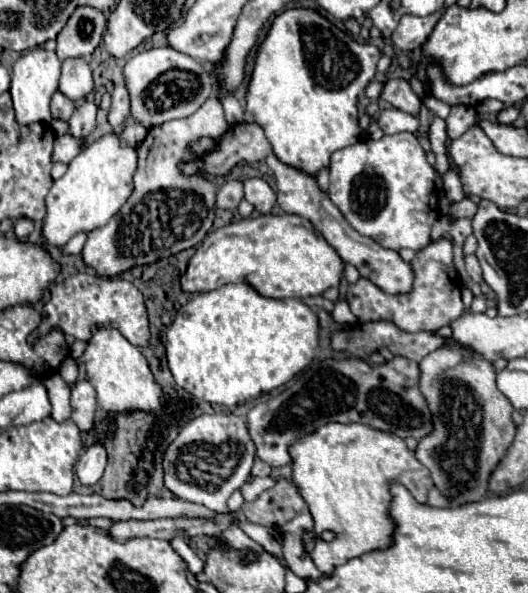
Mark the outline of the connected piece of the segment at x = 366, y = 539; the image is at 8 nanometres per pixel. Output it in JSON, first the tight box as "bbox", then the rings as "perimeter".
{"bbox":[289,425,433,577],"perimeter":[[[323,425],[321,429],[313,431],[309,437],[303,437],[289,449],[293,457],[293,483],[301,489],[301,495],[313,515],[315,521],[315,533],[329,529],[337,537],[329,543],[317,539],[317,545],[311,553],[313,563],[317,569],[331,577],[333,569],[337,565],[347,563],[353,557],[361,557],[371,551],[383,551],[393,545],[393,531],[395,521],[391,517],[391,485],[401,483],[409,489],[409,493],[415,497],[417,503],[427,501],[427,493],[433,487],[433,481],[429,477],[429,469],[425,469],[413,455],[413,451],[407,449],[405,441],[393,433],[385,433],[379,429],[369,429],[367,425]]]}

